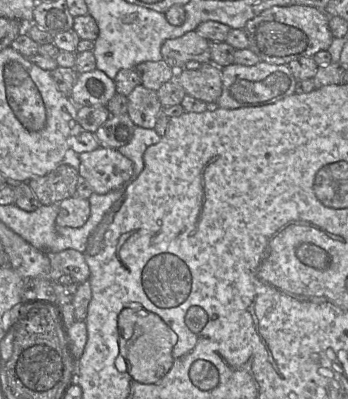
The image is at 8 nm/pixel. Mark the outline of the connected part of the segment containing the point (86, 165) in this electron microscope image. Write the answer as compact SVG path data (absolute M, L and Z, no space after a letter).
M99 147L91 152L79 154L76 159L78 159L78 172L81 179L87 181L93 192L97 194L120 189L128 185L133 176L133 162L114 148Z

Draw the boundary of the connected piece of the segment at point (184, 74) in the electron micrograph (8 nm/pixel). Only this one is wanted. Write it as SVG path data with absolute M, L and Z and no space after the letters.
M205 63L197 69L176 70L174 79L187 95L213 106L222 92L221 70L213 63Z

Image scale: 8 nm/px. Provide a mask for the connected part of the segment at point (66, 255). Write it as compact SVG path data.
M65 249L46 255L49 257L51 265L49 279L53 282L58 282L58 278L64 274L69 274L74 283L78 285L89 279L90 269L83 253L75 249Z

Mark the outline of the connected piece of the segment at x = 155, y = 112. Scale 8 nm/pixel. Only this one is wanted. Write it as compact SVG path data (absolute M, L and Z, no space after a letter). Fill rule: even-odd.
M138 85L127 96L128 115L138 127L152 129L162 109L157 92Z

